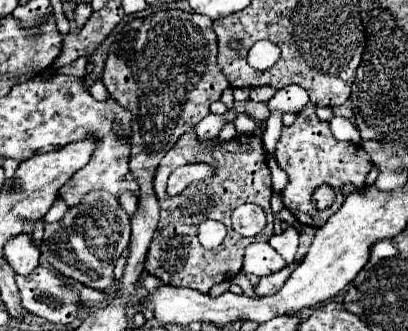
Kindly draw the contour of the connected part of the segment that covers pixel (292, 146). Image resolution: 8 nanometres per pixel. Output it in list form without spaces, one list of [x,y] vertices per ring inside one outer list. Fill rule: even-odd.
[[[313,107],[299,111],[295,123],[291,127],[283,127],[281,139],[279,139],[277,149],[275,149],[275,159],[277,159],[279,167],[289,175],[289,185],[281,193],[283,203],[295,215],[295,219],[299,223],[309,225],[309,227],[323,225],[327,221],[327,217],[339,209],[339,205],[345,199],[345,193],[343,193],[345,183],[351,183],[355,187],[355,191],[363,191],[365,189],[365,177],[373,167],[373,161],[367,155],[367,151],[363,147],[357,147],[355,143],[337,141],[329,131],[329,123],[319,121]],[[323,183],[331,185],[335,189],[337,197],[335,197],[335,203],[331,207],[319,211],[311,205],[309,195],[311,195],[311,191],[315,191]]]

